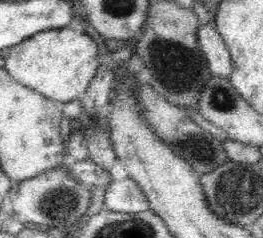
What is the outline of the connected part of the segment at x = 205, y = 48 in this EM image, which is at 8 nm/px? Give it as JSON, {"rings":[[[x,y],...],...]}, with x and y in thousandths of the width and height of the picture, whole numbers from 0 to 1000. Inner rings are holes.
{"rings":[[[772,101],[749,118],[749,185],[787,256],[795,307],[863,332],[886,286],[848,155],[798,101]]]}

